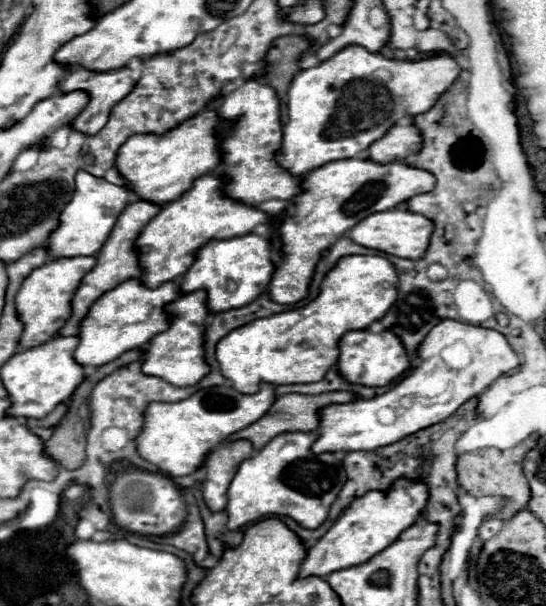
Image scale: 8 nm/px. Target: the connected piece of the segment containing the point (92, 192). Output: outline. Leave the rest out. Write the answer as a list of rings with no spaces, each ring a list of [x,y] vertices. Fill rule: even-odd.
[[[79,171],[75,175],[75,191],[71,201],[63,207],[59,215],[59,225],[49,233],[47,239],[47,255],[51,259],[61,257],[81,257],[81,255],[97,255],[103,247],[113,223],[119,213],[131,201],[131,191],[127,187],[117,187],[107,183],[105,179],[93,177],[87,171]]]

